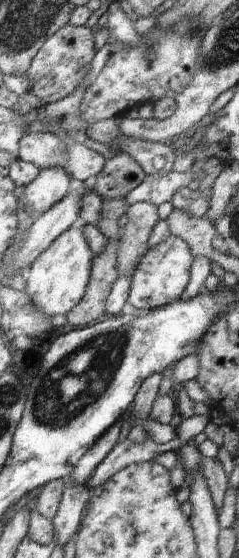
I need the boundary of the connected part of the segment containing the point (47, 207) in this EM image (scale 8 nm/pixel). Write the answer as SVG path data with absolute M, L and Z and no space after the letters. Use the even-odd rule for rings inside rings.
M49 168L39 170L39 176L27 186L25 192L25 210L29 212L51 212L61 200L65 200L67 194L71 194L71 176L65 170Z

